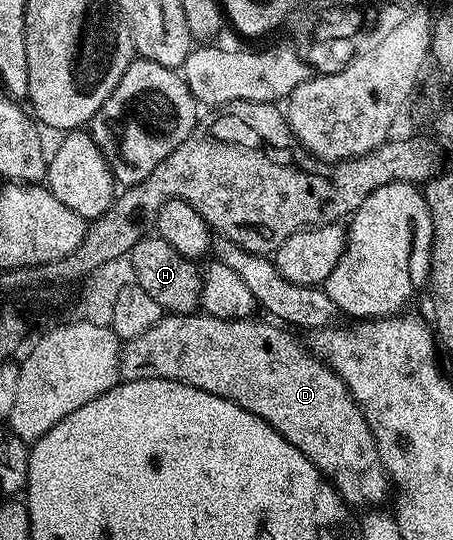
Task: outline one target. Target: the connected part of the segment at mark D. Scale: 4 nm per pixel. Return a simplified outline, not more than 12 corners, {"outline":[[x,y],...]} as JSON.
{"outline":[[163,315],[123,381],[237,403],[348,506],[389,478],[345,383],[267,319]]}

